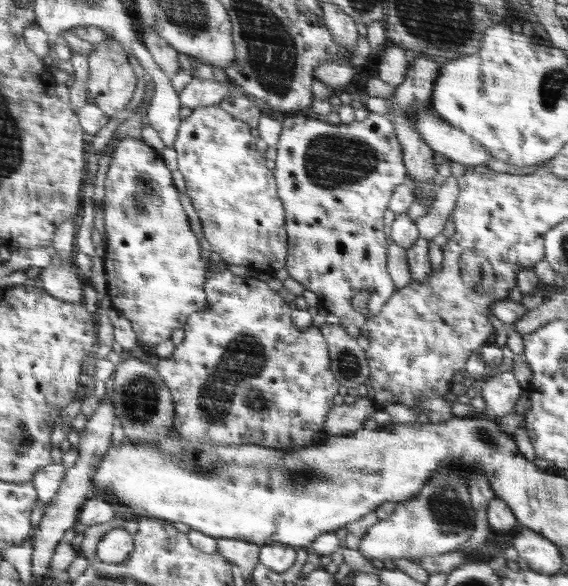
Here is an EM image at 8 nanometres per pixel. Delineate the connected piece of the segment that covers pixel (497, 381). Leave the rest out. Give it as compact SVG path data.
M504 372L489 376L478 386L479 394L484 398L487 412L494 417L507 416L515 411L515 404L521 394L521 385L514 372Z

